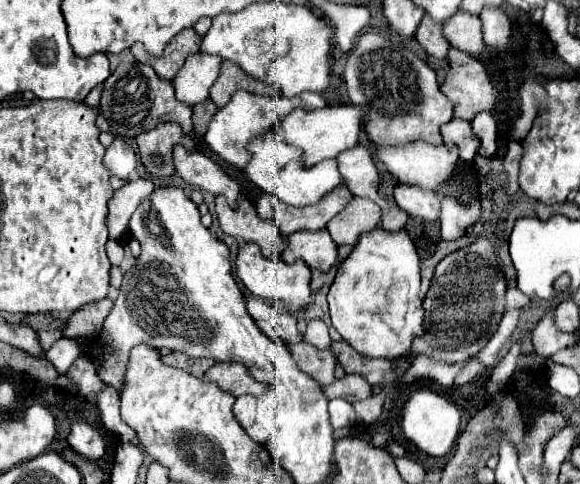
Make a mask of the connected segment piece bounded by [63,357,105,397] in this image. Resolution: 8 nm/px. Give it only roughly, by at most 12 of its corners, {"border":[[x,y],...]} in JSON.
{"border":[[77,357],[63,373],[85,397],[103,389],[95,365]]}

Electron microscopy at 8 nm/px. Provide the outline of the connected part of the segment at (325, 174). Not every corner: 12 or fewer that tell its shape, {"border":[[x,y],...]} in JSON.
{"border":[[253,139],[247,177],[293,207],[317,205],[343,181],[335,159],[303,169],[277,141]]}

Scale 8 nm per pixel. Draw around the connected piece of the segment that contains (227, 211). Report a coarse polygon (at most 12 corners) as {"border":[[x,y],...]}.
{"border":[[217,195],[223,233],[257,243],[263,255],[281,259],[285,241],[277,227],[257,217],[241,197],[231,209]]}

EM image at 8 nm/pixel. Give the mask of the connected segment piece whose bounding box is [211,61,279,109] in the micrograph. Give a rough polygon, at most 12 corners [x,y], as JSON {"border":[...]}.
{"border":[[229,61],[221,63],[211,101],[221,109],[235,91],[279,95]]}

